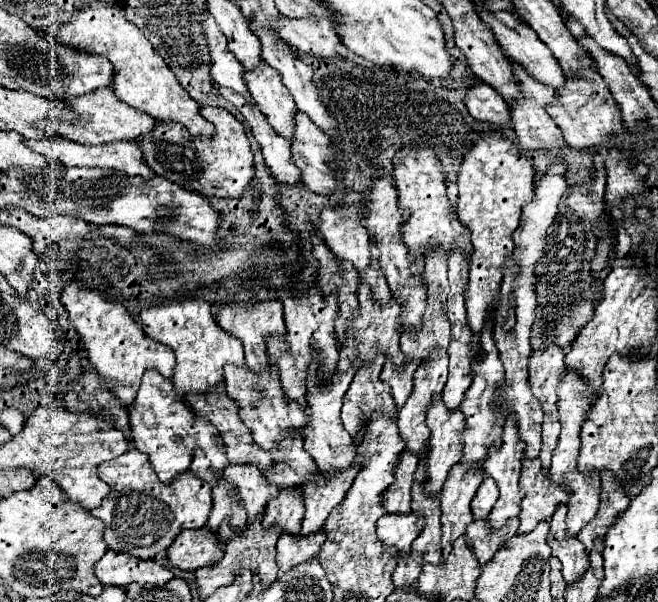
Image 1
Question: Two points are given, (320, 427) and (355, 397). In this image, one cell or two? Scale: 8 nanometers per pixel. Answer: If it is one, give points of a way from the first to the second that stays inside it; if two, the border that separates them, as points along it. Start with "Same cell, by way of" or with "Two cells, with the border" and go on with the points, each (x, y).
Two cells, with the border (354, 440), (351, 434), (344, 428), (340, 414), (343, 397), (351, 386), (357, 368)

